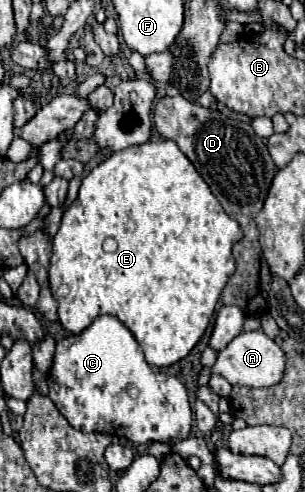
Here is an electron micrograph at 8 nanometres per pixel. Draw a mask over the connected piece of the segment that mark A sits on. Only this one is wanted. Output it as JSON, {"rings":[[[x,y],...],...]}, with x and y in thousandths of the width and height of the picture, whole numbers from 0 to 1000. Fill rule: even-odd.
{"rings":[[[849,667],[836,675],[790,675],[770,683],[738,711],[711,720],[711,736],[698,740],[698,760],[731,764],[751,772],[764,785],[836,785],[836,789],[869,789],[895,785],[928,768],[934,752],[934,720],[928,711]]]}

